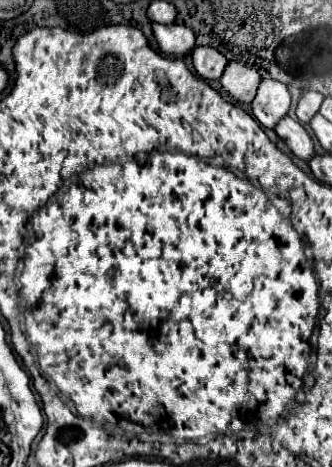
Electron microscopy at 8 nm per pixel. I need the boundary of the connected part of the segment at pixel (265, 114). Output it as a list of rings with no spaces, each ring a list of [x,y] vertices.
[[[261,79],[257,95],[251,103],[253,117],[263,125],[273,129],[281,117],[287,115],[291,105],[291,95],[287,87],[275,79]]]

